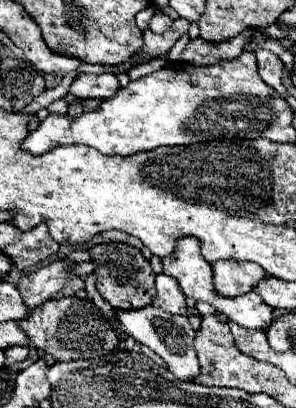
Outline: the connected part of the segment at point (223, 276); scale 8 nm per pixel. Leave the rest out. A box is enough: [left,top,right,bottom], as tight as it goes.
[212,260,268,298]

